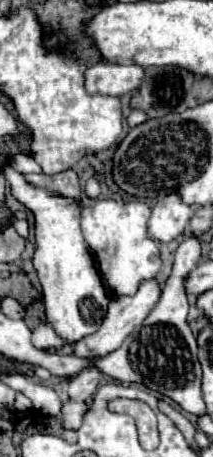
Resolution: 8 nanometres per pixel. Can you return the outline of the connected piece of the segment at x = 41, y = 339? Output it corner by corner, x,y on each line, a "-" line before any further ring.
41,322
35,330
33,330
33,344
41,350
45,350
47,346
55,346
61,348
63,340
53,332
53,328
49,328
45,322

